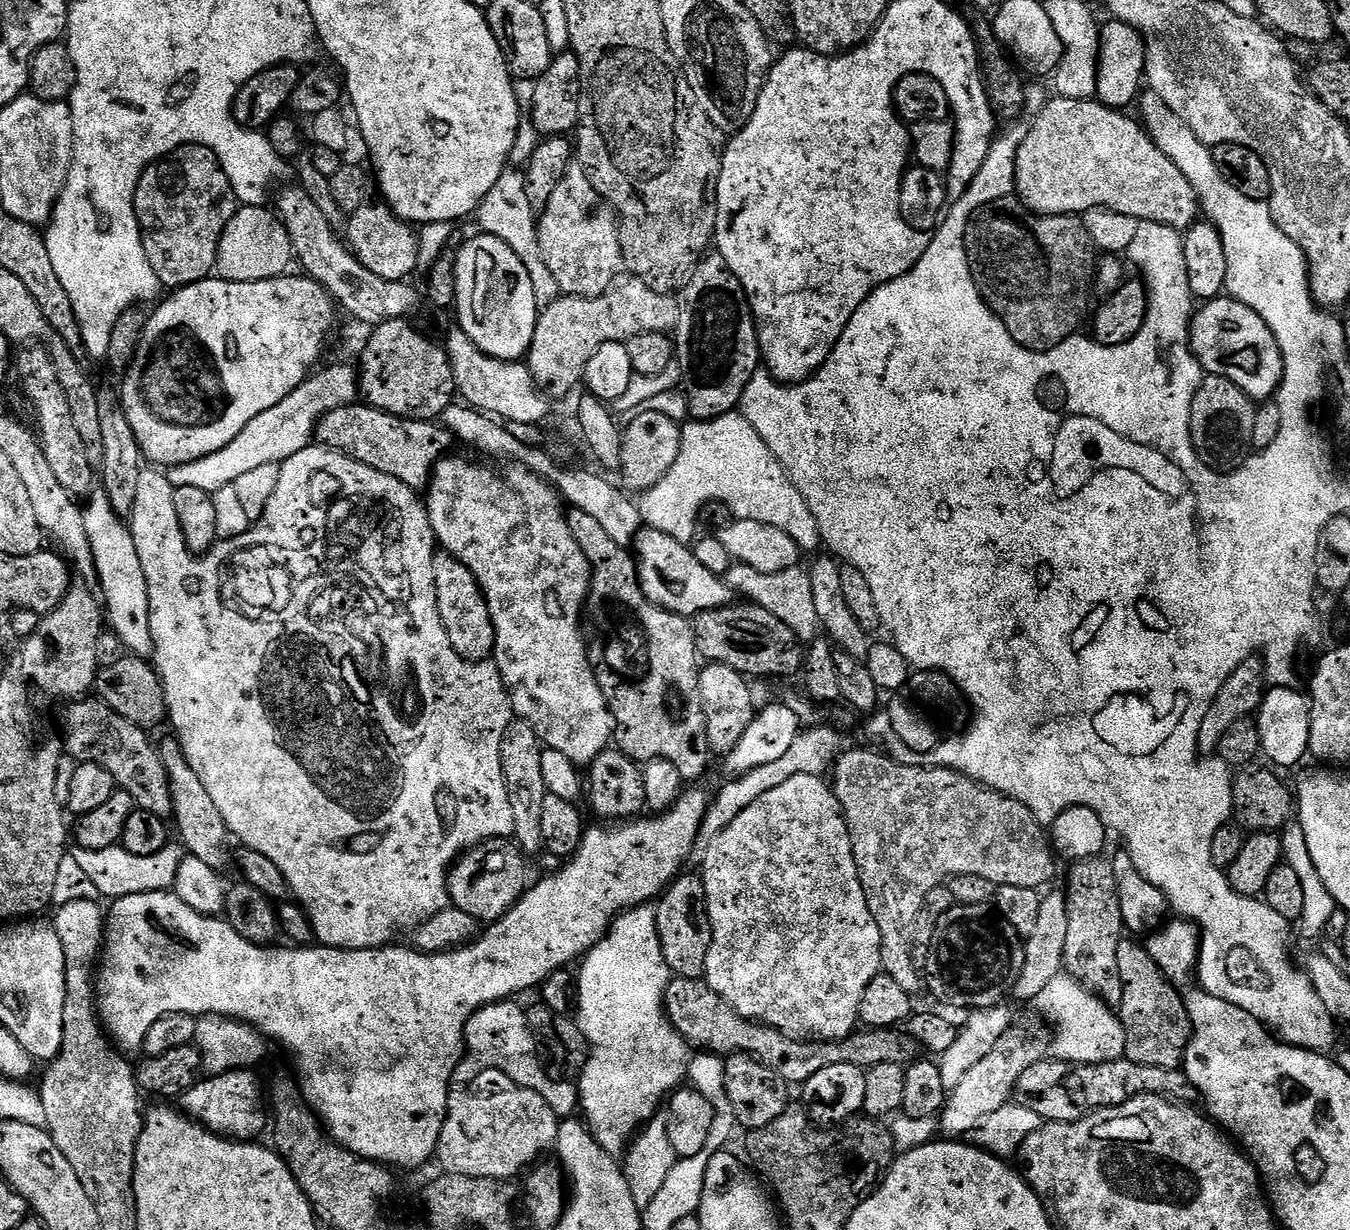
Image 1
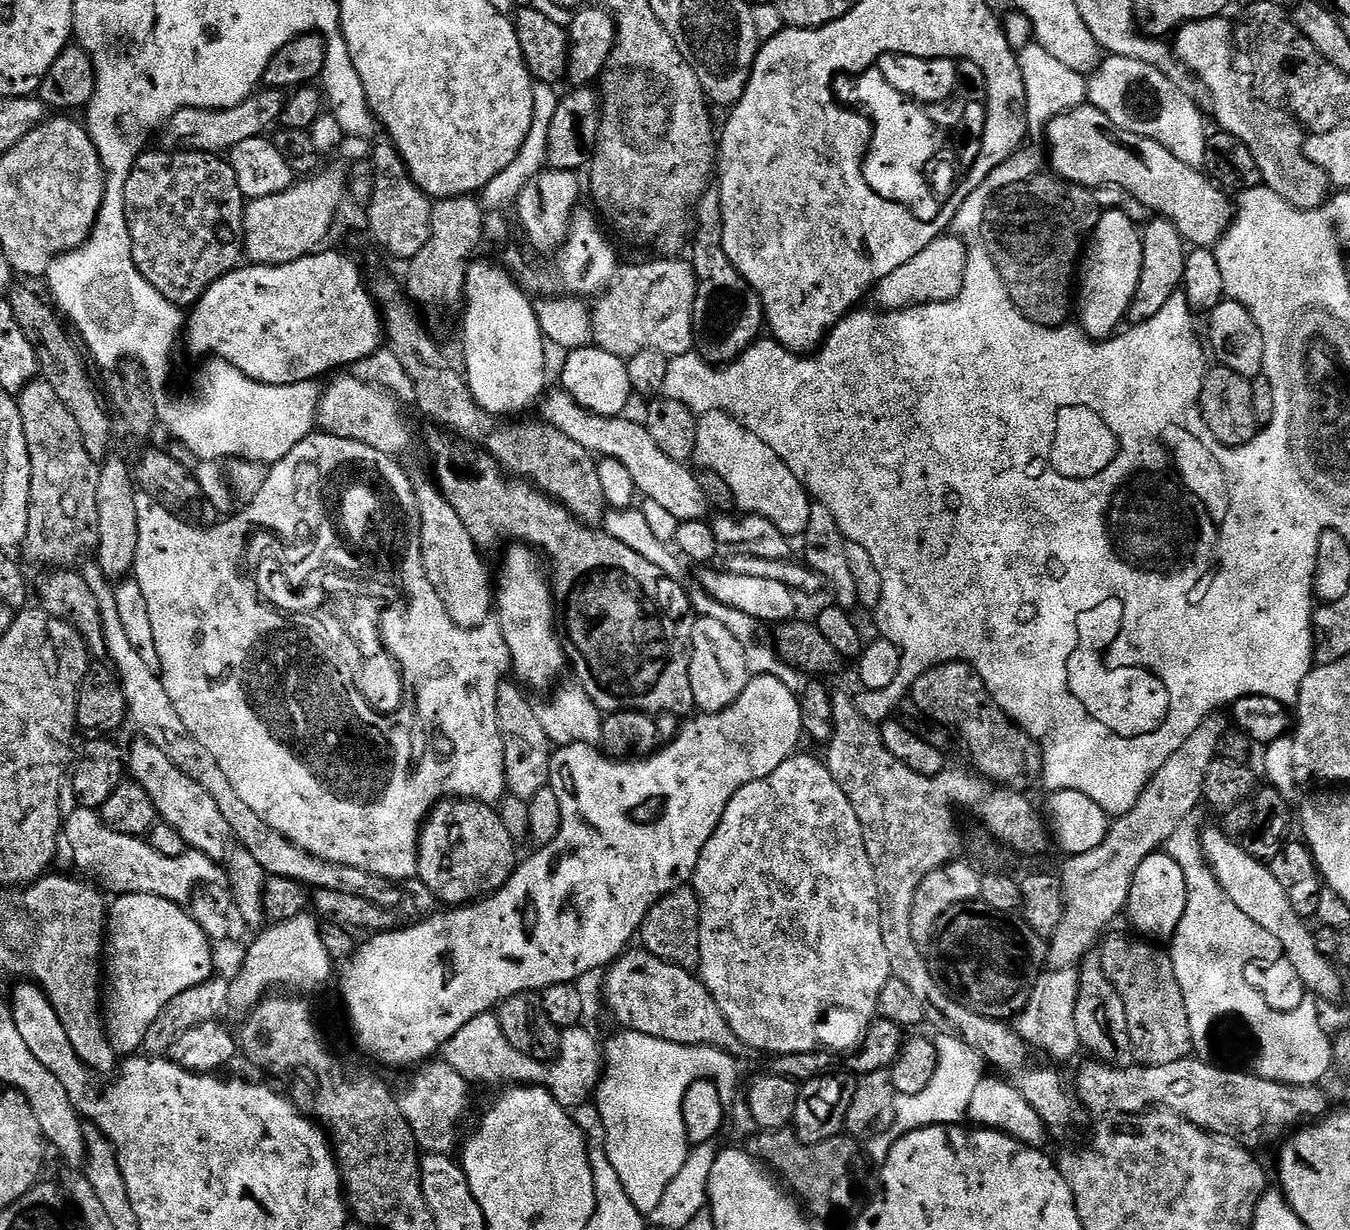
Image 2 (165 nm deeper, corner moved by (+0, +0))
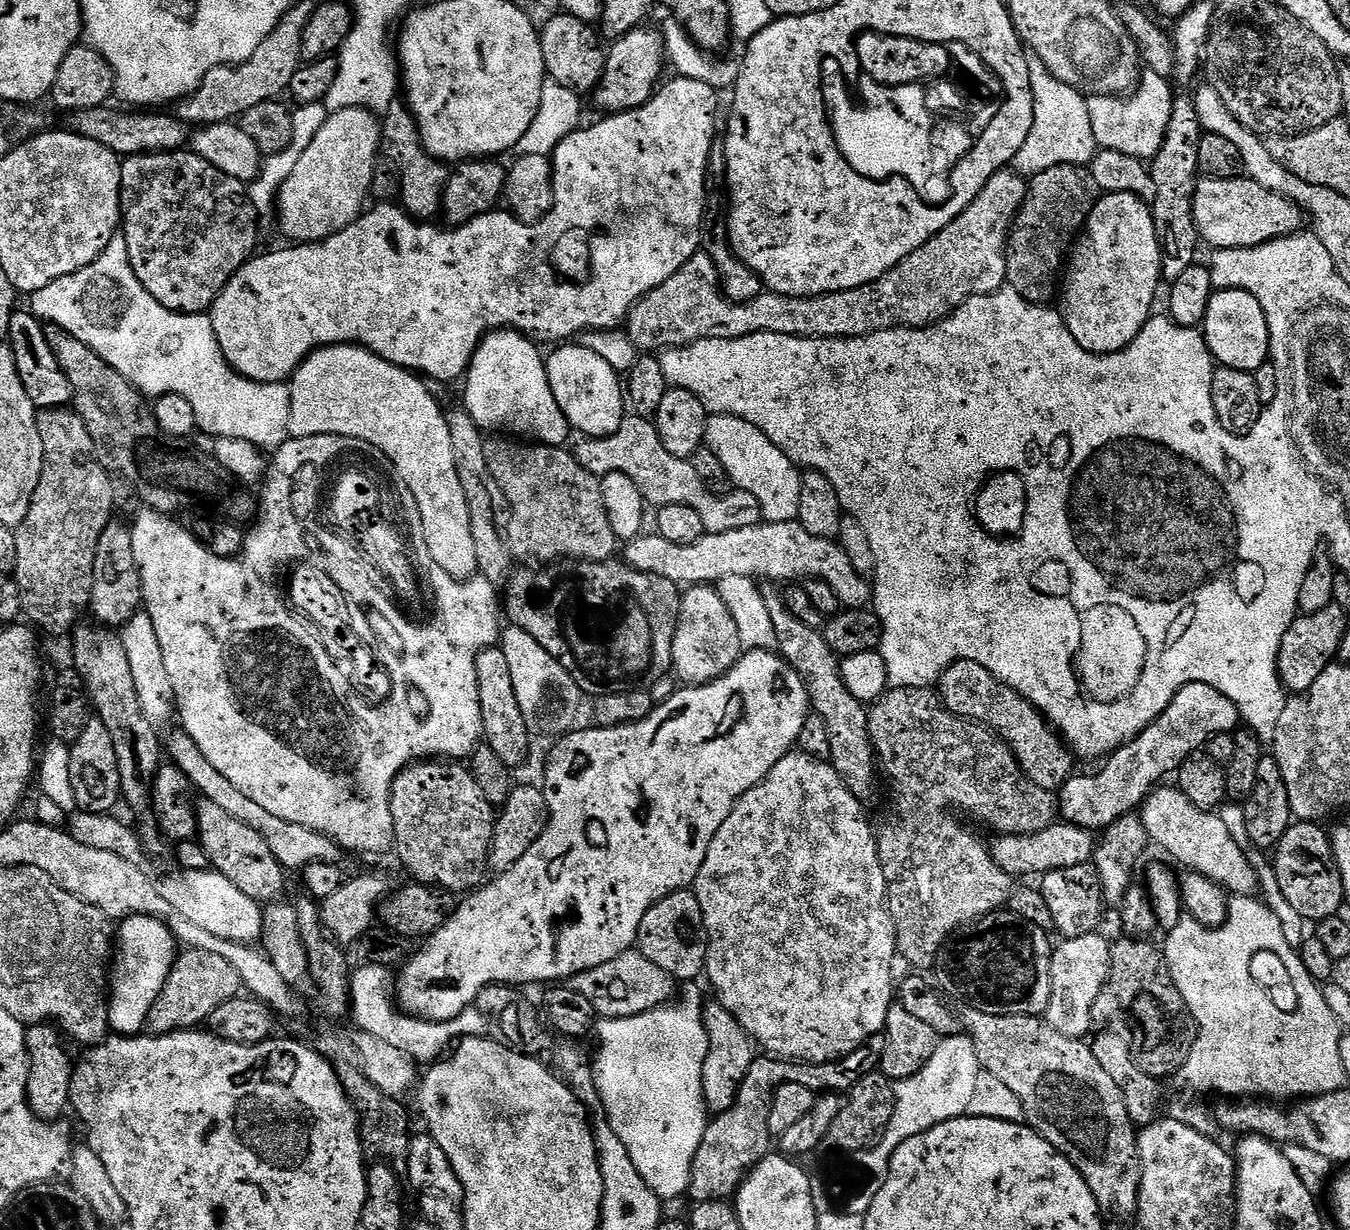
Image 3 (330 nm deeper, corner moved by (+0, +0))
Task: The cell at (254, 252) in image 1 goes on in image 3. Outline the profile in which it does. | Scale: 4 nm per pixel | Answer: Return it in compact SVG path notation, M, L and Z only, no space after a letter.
M351 108L338 110L327 118L312 141L302 148L294 170L280 187L280 224L292 242L315 244L346 230L346 226L360 219L370 200L374 170L382 152L377 113Z

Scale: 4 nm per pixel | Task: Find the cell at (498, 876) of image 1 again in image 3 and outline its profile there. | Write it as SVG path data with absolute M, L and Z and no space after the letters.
M440 758L431 762L413 763L396 777L396 783L392 785L390 814L394 818L395 855L400 855L413 881L435 885L453 894L471 893L485 883L490 872L488 859L498 812L483 794L471 767L460 762L445 762Z

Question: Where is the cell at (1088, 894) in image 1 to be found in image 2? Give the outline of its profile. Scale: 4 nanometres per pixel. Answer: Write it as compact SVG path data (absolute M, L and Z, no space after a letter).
M1089 954L1079 965L1080 985L1078 1002L1074 1006L1074 1026L1078 1030L1081 1049L1093 1052L1102 1064L1112 1064L1115 1068L1131 1068L1136 1060L1136 1051L1130 1042L1130 1026L1126 1022L1126 1006L1114 990L1110 978L1102 970L1099 955Z

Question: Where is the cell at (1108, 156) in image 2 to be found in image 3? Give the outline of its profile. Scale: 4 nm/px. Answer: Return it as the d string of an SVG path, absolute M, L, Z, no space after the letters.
M1200 178L1196 182L1194 220L1200 239L1212 250L1262 246L1279 236L1295 236L1305 227L1306 217L1300 207L1266 186L1247 178L1214 180Z

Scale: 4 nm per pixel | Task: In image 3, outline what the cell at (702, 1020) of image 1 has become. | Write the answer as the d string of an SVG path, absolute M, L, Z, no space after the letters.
M629 950L618 954L618 958L610 958L610 962L602 962L602 966L594 966L594 970L586 970L573 976L570 986L584 995L594 1006L597 1017L606 1019L630 1018L632 1015L644 1014L660 1005L669 1003L677 995L678 984L666 970L654 966L650 958L646 958L638 950Z

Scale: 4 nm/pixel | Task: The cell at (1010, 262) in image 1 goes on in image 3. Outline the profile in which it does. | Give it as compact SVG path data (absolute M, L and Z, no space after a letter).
M1072 164L1051 166L1031 177L1024 204L1008 234L1007 287L1022 294L1022 298L1032 304L1051 305L1052 299L1058 296L1058 285L1070 246L1075 245L1083 232L1088 215L1101 195L1094 174L1087 167Z

